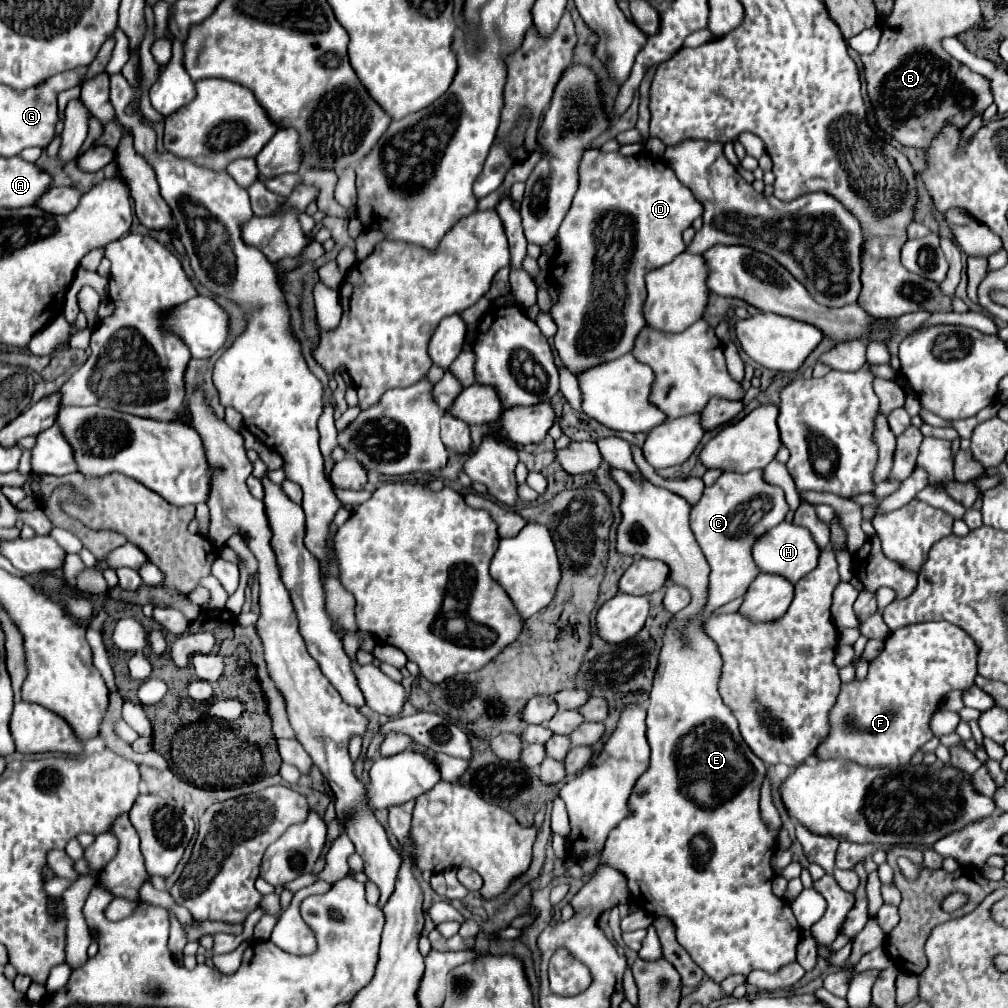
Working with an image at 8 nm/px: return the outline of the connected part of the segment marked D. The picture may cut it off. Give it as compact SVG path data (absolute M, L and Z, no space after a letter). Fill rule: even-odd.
M598 148L584 152L580 186L558 228L558 252L548 266L550 284L560 288L558 302L550 310L558 326L554 346L572 374L632 352L636 334L644 328L644 314L640 312L646 300L644 276L686 250L682 232L698 216L702 216L702 204L666 162L600 152ZM600 244L616 244L616 250L608 254L604 248L606 256L600 256Z

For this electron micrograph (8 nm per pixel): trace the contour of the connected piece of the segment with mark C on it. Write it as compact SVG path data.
M752 470L746 474L726 472L712 486L704 488L702 498L690 512L692 534L710 566L708 598L700 610L702 620L710 618L716 608L744 596L752 580L760 574L760 568L756 568L752 560L752 544L758 536L780 524L786 512L788 504L784 500L784 492L778 486L766 484L762 480L762 470Z

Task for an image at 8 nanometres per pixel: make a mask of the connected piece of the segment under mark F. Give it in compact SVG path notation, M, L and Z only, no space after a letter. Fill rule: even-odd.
M950 622L910 624L892 632L884 642L884 650L874 660L870 660L868 676L864 680L854 678L852 682L842 684L840 696L832 706L832 712L828 712L830 732L816 748L816 758L852 760L862 766L880 768L908 764L914 752L934 736L930 730L930 720L934 712L938 712L944 696L952 690L974 686L978 652L980 648L976 648L972 636Z

